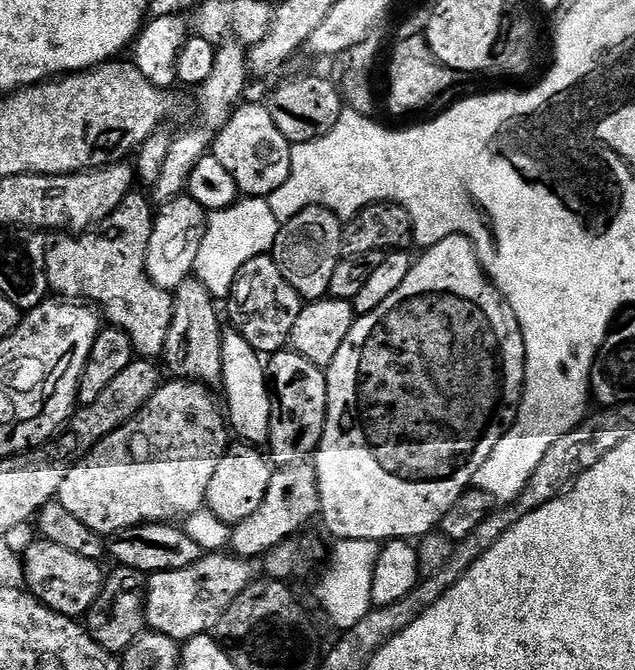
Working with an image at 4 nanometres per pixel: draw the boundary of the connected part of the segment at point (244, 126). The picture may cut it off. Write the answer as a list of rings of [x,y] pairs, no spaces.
[[[241,103],[233,111],[231,118],[216,134],[216,140],[210,149],[210,155],[222,162],[224,169],[234,178],[237,189],[245,197],[267,197],[286,178],[290,178],[290,162],[292,161],[292,145],[274,126],[274,118],[270,118],[270,110],[263,104]]]

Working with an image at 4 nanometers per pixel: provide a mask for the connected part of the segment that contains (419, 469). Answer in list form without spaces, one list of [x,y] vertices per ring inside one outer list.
[[[447,236],[442,238],[433,248],[423,253],[424,257],[413,263],[410,274],[406,274],[406,282],[378,306],[378,310],[370,310],[370,314],[357,316],[352,323],[350,334],[346,334],[346,342],[334,354],[334,362],[326,369],[328,378],[328,413],[324,423],[324,433],[320,439],[320,447],[314,453],[314,467],[318,478],[318,494],[320,495],[319,519],[324,519],[328,532],[336,540],[389,540],[415,541],[428,535],[439,525],[442,514],[458,502],[458,498],[475,481],[476,469],[482,466],[486,458],[490,458],[490,450],[498,446],[501,436],[508,431],[510,422],[515,421],[517,400],[524,390],[524,355],[526,346],[522,338],[522,330],[518,326],[518,318],[514,318],[514,310],[504,301],[504,295],[493,286],[471,242],[464,236]]]

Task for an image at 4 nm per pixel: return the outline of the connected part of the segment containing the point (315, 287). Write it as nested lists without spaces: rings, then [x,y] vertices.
[[[319,206],[303,208],[298,215],[283,221],[280,233],[274,238],[270,251],[274,266],[282,270],[282,278],[294,286],[301,301],[315,302],[328,296],[330,277],[340,252],[340,230],[342,224],[330,210]]]

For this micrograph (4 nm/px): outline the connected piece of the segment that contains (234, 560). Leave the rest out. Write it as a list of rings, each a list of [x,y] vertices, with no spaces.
[[[204,554],[198,562],[186,566],[182,570],[166,570],[154,572],[147,577],[144,589],[144,622],[151,631],[166,634],[166,638],[183,642],[195,636],[209,635],[218,622],[222,622],[222,614],[230,610],[230,602],[246,590],[253,580],[257,579],[258,572],[251,559],[235,554]]]

